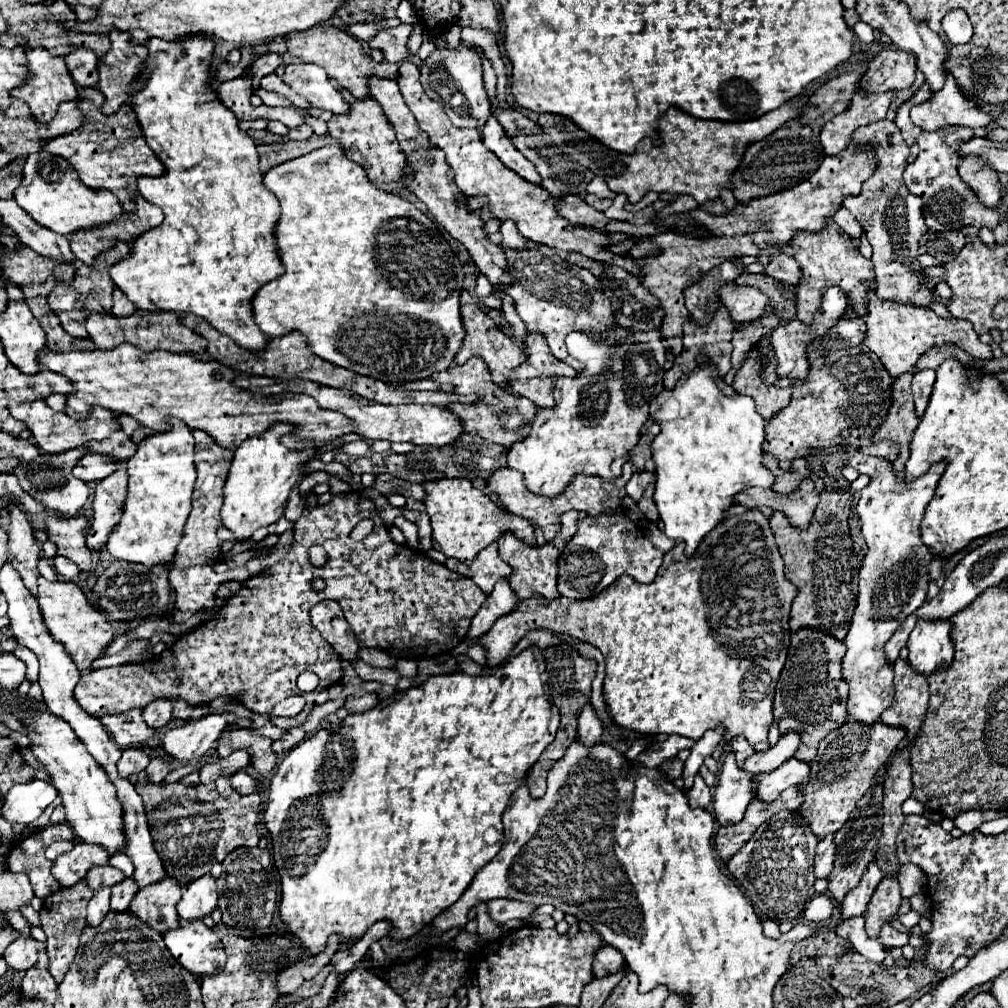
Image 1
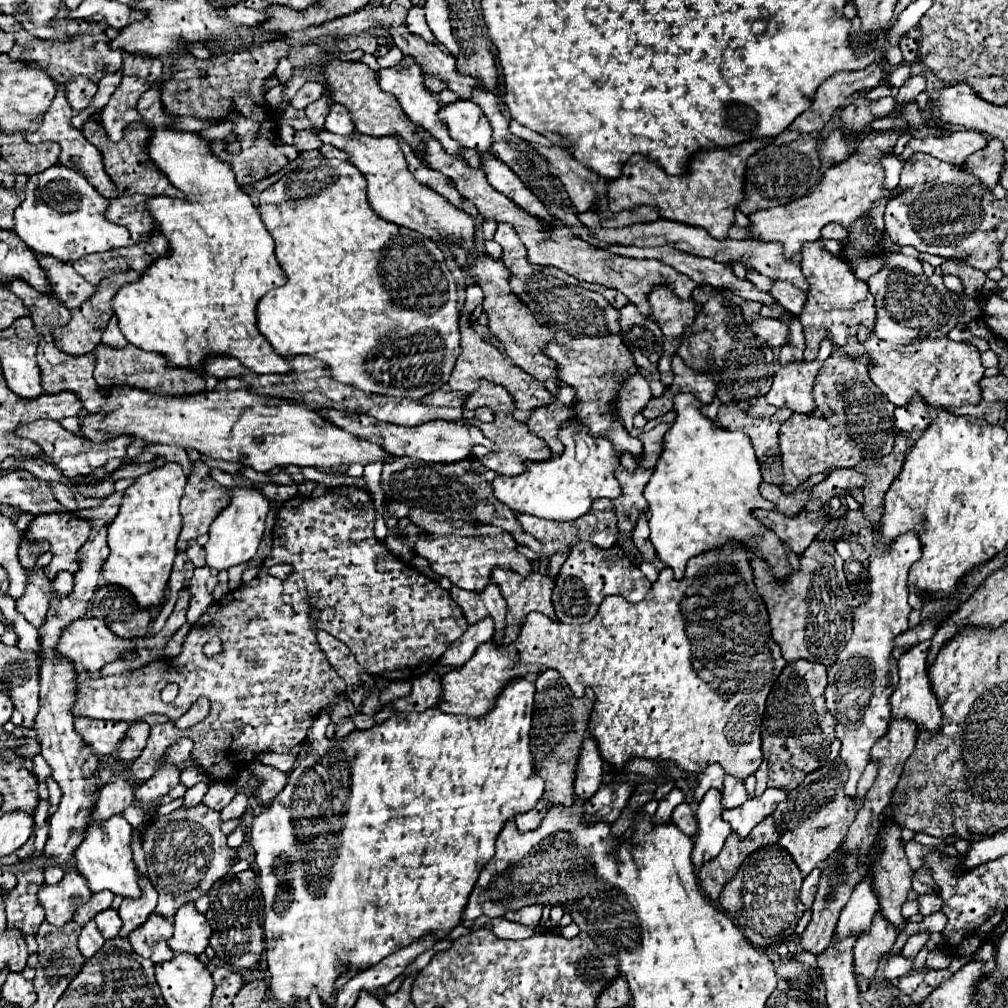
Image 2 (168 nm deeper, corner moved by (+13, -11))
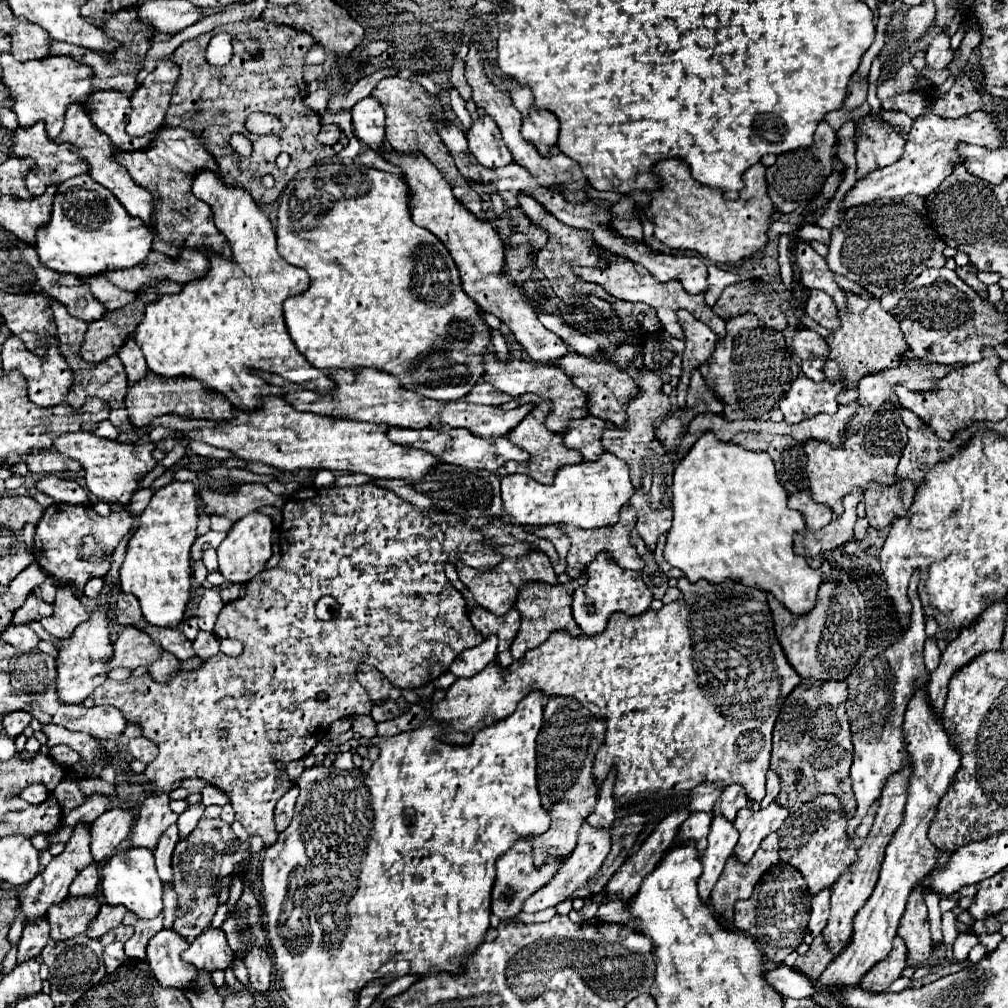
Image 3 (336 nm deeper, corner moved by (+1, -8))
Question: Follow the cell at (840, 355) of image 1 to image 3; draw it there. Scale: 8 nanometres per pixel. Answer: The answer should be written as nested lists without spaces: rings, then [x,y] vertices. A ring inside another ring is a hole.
[[[912,359],[896,369],[886,369],[862,377],[858,383],[858,411],[854,413],[854,431],[846,431],[840,447],[832,447],[830,443],[818,439],[804,441],[804,451],[808,455],[806,473],[812,499],[828,505],[836,515],[842,515],[840,499],[854,487],[866,489],[868,481],[892,485],[896,481],[896,465],[908,441],[908,429],[900,419],[900,403],[896,399],[896,393],[892,391],[892,385],[898,383],[911,391],[934,391],[938,389],[938,379],[950,369],[952,365]]]

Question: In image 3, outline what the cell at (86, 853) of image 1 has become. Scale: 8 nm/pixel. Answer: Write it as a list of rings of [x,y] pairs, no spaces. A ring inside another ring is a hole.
[[[68,895],[66,903],[58,903],[48,911],[48,923],[52,927],[50,937],[56,941],[64,941],[76,937],[86,931],[88,921],[96,917],[100,909],[98,895]]]

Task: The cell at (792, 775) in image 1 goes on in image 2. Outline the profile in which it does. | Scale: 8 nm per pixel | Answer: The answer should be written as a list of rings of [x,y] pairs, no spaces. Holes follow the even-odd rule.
[[[768,788],[762,796],[746,800],[742,806],[734,808],[734,810],[724,810],[722,812],[722,820],[726,820],[732,828],[734,834],[738,834],[740,840],[748,838],[748,834],[752,832],[752,828],[762,822],[764,818],[768,818],[776,806],[786,800],[786,792],[784,790],[774,790]]]

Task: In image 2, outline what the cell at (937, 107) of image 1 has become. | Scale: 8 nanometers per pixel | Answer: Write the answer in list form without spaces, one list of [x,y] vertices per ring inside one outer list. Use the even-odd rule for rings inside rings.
[[[946,126],[946,136],[942,138],[924,138],[924,140],[910,140],[902,152],[902,160],[910,158],[912,154],[924,152],[934,158],[940,158],[942,162],[950,162],[956,168],[966,166],[966,158],[982,148],[986,148],[984,134],[972,132],[972,130],[950,130]]]

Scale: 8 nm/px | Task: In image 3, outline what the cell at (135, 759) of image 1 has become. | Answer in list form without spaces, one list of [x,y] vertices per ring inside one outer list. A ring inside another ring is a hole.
[[[112,807],[92,823],[92,857],[106,861],[114,849],[130,835],[134,825],[134,809]]]

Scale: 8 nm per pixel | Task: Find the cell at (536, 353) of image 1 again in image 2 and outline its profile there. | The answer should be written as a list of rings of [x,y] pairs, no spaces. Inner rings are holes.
[[[560,382],[560,392],[554,400],[556,400],[554,404],[544,406],[542,410],[534,410],[534,416],[530,418],[528,428],[538,438],[546,440],[546,444],[552,448],[554,454],[562,454],[564,444],[558,440],[558,430],[566,420],[574,418],[574,404],[576,404],[574,388]]]

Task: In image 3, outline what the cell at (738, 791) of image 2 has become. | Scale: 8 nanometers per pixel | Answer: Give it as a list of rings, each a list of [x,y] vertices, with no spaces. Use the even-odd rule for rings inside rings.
[[[732,783],[730,787],[724,789],[724,793],[720,795],[712,815],[724,815],[728,821],[734,821],[736,811],[742,807],[748,807],[748,799],[746,799],[746,791],[742,791],[742,787],[738,787],[738,783]]]

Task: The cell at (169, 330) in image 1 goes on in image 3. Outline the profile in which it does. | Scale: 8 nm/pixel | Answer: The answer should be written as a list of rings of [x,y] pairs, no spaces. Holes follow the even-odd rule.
[[[152,371],[146,373],[140,381],[128,385],[128,393],[124,399],[124,405],[128,409],[130,421],[138,427],[144,423],[148,425],[154,417],[174,413],[180,417],[202,417],[202,419],[212,419],[212,421],[222,421],[222,419],[232,419],[234,417],[234,407],[232,403],[216,391],[206,389],[198,379],[194,377],[160,377]]]

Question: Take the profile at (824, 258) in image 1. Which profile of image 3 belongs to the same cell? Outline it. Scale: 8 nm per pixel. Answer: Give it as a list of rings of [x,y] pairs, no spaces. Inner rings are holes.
[[[846,291],[846,309],[838,313],[840,327],[830,331],[826,339],[828,345],[828,359],[824,365],[824,375],[830,381],[842,381],[852,383],[850,389],[842,389],[838,393],[838,403],[852,403],[856,401],[856,383],[862,375],[886,369],[886,367],[898,367],[900,357],[906,353],[908,345],[902,337],[902,331],[898,327],[898,321],[886,313],[876,297],[864,299],[852,291]]]

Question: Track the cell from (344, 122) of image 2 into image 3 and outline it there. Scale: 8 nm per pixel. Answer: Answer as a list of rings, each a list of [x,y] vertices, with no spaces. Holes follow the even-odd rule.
[[[366,97],[362,101],[358,101],[352,107],[352,129],[354,135],[368,145],[374,151],[386,149],[386,141],[384,141],[384,109],[382,105],[372,97]]]

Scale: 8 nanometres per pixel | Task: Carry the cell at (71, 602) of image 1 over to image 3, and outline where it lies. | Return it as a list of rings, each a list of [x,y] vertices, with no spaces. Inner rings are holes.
[[[124,627],[118,639],[112,643],[112,657],[106,661],[106,669],[112,671],[116,667],[136,669],[140,665],[150,665],[158,659],[162,647],[154,643],[146,633],[136,627]]]

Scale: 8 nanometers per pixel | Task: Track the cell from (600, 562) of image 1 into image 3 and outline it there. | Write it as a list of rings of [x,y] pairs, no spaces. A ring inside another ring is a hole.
[[[602,551],[602,555],[596,555],[596,559],[586,567],[586,577],[588,577],[586,585],[578,587],[572,595],[574,619],[582,627],[584,635],[594,635],[594,633],[604,631],[614,611],[622,611],[626,615],[640,615],[650,609],[652,593],[644,585],[642,571],[630,571],[630,569],[618,567],[618,563],[614,563],[614,559],[606,555],[606,551]]]

